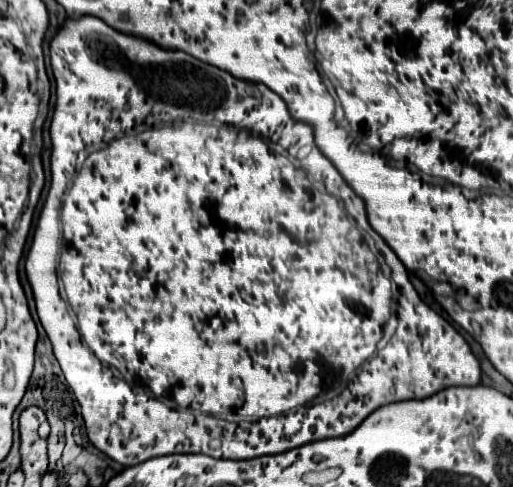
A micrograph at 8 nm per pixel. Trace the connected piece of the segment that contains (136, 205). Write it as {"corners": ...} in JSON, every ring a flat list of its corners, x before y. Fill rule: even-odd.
{"corners":[[94,16,68,20,54,36,50,56,56,78,56,108,50,126,52,184,26,258,26,274,34,292,40,322,54,346,66,382,82,406,88,438,100,452,122,466,136,466,166,454,206,454,212,458,248,460,280,454,314,440,346,436,358,428,370,412,384,404,426,398,448,386,474,386,480,382,480,364,470,346,440,314,418,298,416,290,406,282,406,268,402,262,388,262,392,268,392,280,396,280,400,290,396,306,398,327,390,344,376,354,376,342,390,316,390,280,382,274,374,251,358,237,358,228,352,226,356,218,352,218,348,210,344,210,344,202,340,202,340,198,352,198,356,194,338,180,340,174,332,172,332,162,316,148,312,126,296,122,278,94,264,84,236,80,232,74,202,64,186,52,162,50,144,38,122,34],[206,102,216,102,218,106,208,110,204,108],[59,259,65,259,64,268,67,266,67,271,72,272,62,274],[334,374,352,380,342,394,328,400,324,390,334,384]]}

